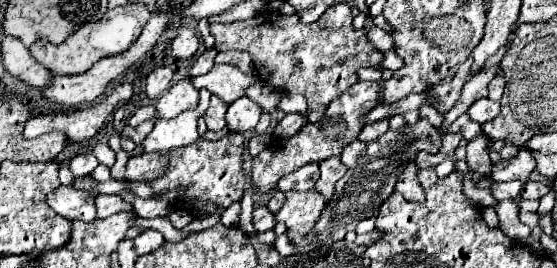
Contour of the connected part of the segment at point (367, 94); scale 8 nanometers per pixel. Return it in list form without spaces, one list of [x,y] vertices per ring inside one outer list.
[[[359,80],[329,104],[329,108],[327,108],[327,112],[319,124],[307,124],[299,134],[295,134],[291,138],[273,140],[257,158],[253,158],[253,168],[251,168],[253,190],[257,190],[263,196],[277,186],[281,176],[295,172],[297,168],[301,168],[305,164],[321,162],[321,160],[327,160],[331,156],[341,154],[341,150],[349,142],[357,140],[357,136],[363,128],[361,118],[367,112],[371,112],[371,108],[377,106],[379,96],[381,96],[381,84],[379,82]]]

